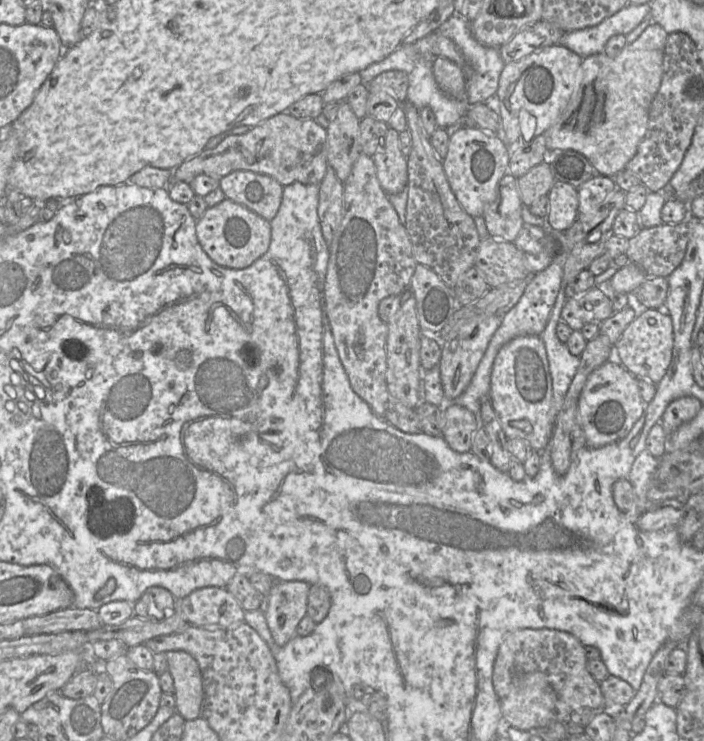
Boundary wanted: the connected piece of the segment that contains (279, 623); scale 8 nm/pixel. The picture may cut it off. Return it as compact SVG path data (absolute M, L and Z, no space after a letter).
M275 580L262 611L277 645L284 646L297 636L297 625L307 615L310 587L304 581Z

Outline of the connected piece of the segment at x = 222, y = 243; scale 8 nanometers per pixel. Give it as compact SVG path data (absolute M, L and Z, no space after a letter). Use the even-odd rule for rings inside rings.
M228 198L207 207L204 215L196 220L196 236L206 254L219 266L244 269L262 257L271 242L271 225L248 207Z

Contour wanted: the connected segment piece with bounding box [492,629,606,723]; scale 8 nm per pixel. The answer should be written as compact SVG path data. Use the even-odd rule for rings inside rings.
M518 629L503 638L493 667L492 682L497 696L506 697L514 683L523 675L541 672L546 677L558 700L556 721L566 723L574 711L591 708L602 711L605 705L600 683L590 674L584 645L571 633L555 629Z

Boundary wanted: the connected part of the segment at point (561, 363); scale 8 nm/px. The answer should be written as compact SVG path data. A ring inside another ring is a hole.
M561 282L560 291L558 293L557 299L553 306L552 313L550 315L550 318L548 320L548 323L544 331L540 335L546 348L549 370L552 377L553 400L554 400L554 407L556 409L556 414L558 414L558 412L561 410L563 406L566 393L580 366L580 357L571 354L566 344L561 342L556 334L556 327L558 323L562 321L561 311L566 301L567 301L567 297L565 295L565 286L562 286L562 282Z

